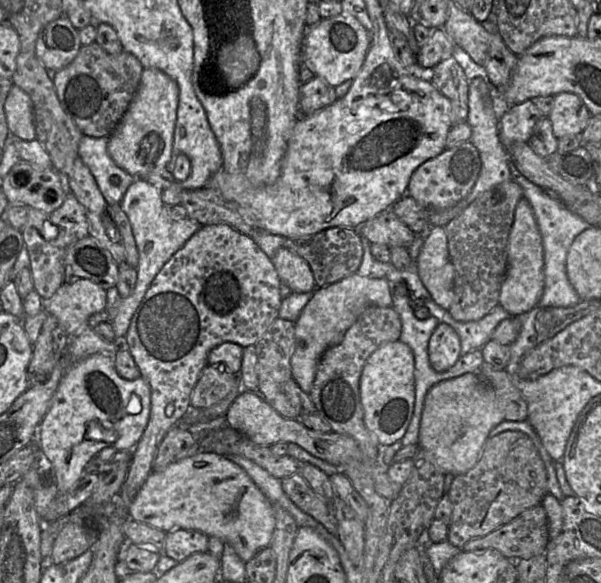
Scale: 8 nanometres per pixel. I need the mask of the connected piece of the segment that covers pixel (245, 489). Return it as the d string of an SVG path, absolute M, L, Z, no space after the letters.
M200 450L179 460L160 472L152 471L129 507L131 519L169 532L186 529L218 537L230 544L243 562L249 561L260 549L269 546L275 527L271 501L253 482L247 472L223 455Z

